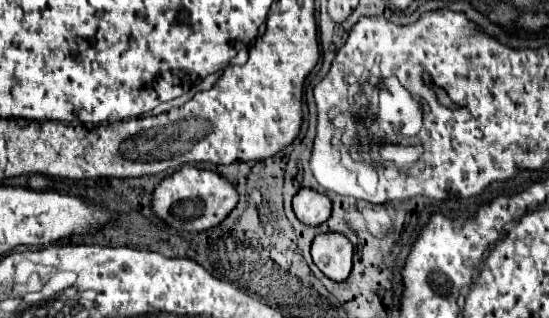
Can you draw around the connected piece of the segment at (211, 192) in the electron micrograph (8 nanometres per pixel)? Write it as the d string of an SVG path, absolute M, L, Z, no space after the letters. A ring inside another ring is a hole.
M184 166L172 176L164 178L152 196L152 210L166 224L176 230L202 232L212 226L218 226L238 204L236 188L220 174L212 170L198 170L194 166Z

